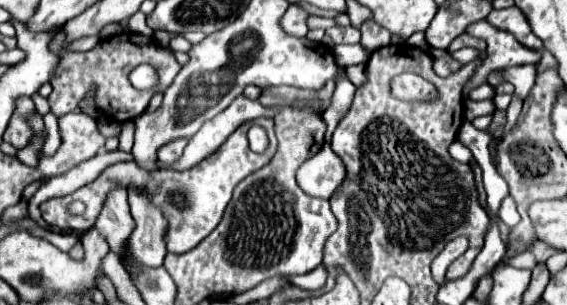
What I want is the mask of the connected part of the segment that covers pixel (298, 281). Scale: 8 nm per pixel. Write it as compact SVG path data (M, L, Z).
M323 265L311 273L305 273L305 275L283 275L289 283L293 285L299 285L303 289L321 289L325 285L325 279L327 279L327 273L323 269Z

